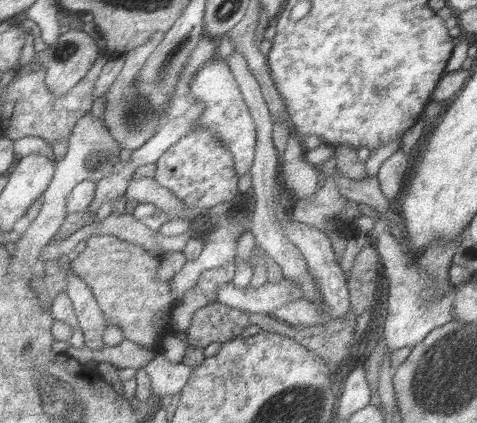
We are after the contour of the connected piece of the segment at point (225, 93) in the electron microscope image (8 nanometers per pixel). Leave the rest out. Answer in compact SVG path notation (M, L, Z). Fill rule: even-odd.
M216 57L214 61L208 61L194 77L194 81L190 83L190 93L194 95L194 99L204 101L204 111L198 119L198 125L202 127L212 127L214 135L220 137L220 141L230 149L232 157L234 157L234 169L238 171L238 177L244 171L250 171L252 163L254 163L254 153L256 153L256 125L254 119L242 99L242 93L236 85L234 73L228 69L228 63L220 57Z

